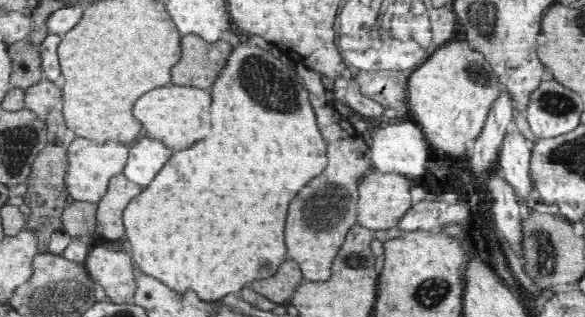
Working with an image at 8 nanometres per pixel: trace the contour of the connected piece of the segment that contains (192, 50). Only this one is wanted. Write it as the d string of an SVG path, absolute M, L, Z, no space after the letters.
M181 35L180 48L180 61L170 69L174 84L208 90L215 83L220 67L224 65L232 49L232 42L220 40L210 45L198 35Z

